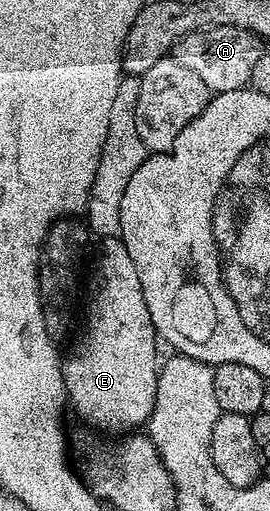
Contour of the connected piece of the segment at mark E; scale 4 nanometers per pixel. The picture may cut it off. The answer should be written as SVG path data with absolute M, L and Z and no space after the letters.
M107 237L102 240L103 243L99 247L99 260L95 263L95 272L91 275L91 284L86 284L85 287L85 295L87 291L87 324L83 327L83 336L79 339L79 344L76 345L75 348L71 351L71 356L64 358L62 360L63 364L63 384L65 385L65 389L67 390L66 402L69 404L70 410L71 407L76 411L77 414L80 415L81 418L84 419L85 422L88 423L91 427L96 427L99 431L119 431L115 433L131 433L136 429L142 428L144 424L146 424L147 420L151 418L151 414L153 413L153 401L157 401L157 381L159 380L159 368L161 366L160 359L161 355L158 355L155 352L155 343L157 344L157 328L153 325L153 317L151 316L151 310L149 309L149 305L145 305L145 293L143 292L143 281L137 277L137 265L133 263L133 257L129 257L129 249L125 249L125 245L123 244L123 240L118 237Z

